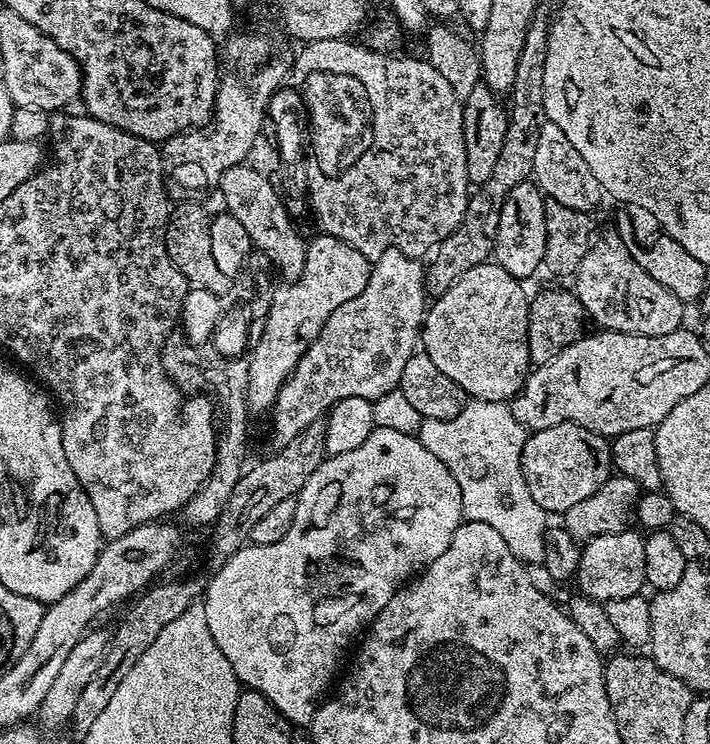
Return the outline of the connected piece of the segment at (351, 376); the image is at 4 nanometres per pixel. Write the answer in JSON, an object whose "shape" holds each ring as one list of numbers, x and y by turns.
{"shape":[[391,248,371,265,366,290,358,298,350,298,326,318,316,340,302,354,292,377,278,390,278,398,270,409,273,445,290,442,294,434,306,430,310,422,321,419,342,398,377,400,382,394,399,389,402,369,418,351,422,340,424,317,430,307,430,293,426,287,425,265,414,256,407,256]]}

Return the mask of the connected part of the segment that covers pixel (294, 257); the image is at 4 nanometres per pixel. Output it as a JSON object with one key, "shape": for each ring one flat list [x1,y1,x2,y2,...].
{"shape":[[247,163,236,164,222,174,218,192,224,195,227,215,238,218,257,249,261,248,272,259,272,264,284,278,299,278,304,275,305,241,300,241,297,226,284,208,284,200,277,185,271,184,256,168]]}

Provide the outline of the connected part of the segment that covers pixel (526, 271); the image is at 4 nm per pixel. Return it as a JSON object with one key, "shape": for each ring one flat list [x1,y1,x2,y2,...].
{"shape":[[531,179,524,180,506,198,502,206,502,218,498,218,498,238,496,239,496,250,494,253,495,263,505,268,509,274,517,280,527,281,527,276,532,276,536,271,541,271,546,254,546,210,544,209,545,195]]}

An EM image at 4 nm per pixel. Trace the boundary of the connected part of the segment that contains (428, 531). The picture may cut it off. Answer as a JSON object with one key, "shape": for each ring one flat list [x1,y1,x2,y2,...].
{"shape":[[373,427,370,438,366,438,362,446,357,446,346,454,328,456,318,466,318,470,310,474,306,486,296,497,294,526,286,530,286,538,282,538,282,542,274,542,270,546,249,543,238,549,221,568,215,569,213,576,216,577,207,581,206,591,202,596,206,626,210,626,210,634,214,634,218,650,226,654,226,662,230,662,237,680,245,689,261,692,288,719,289,724,311,725,322,697,329,691,328,683,337,679,336,667,339,666,344,651,353,647,352,636,359,637,382,610,382,606,386,606,386,602,394,598,397,590,427,568,430,562,434,562,434,558,438,558,438,554,442,554,446,546,450,546,450,538,454,538,454,530,462,523,463,515,462,490,458,490,458,482,454,482,454,474,450,474,450,470,446,470,446,466,438,462,438,458,434,458,434,454,430,454,430,450,426,450,426,446,422,446,416,436,398,434,398,430]]}

